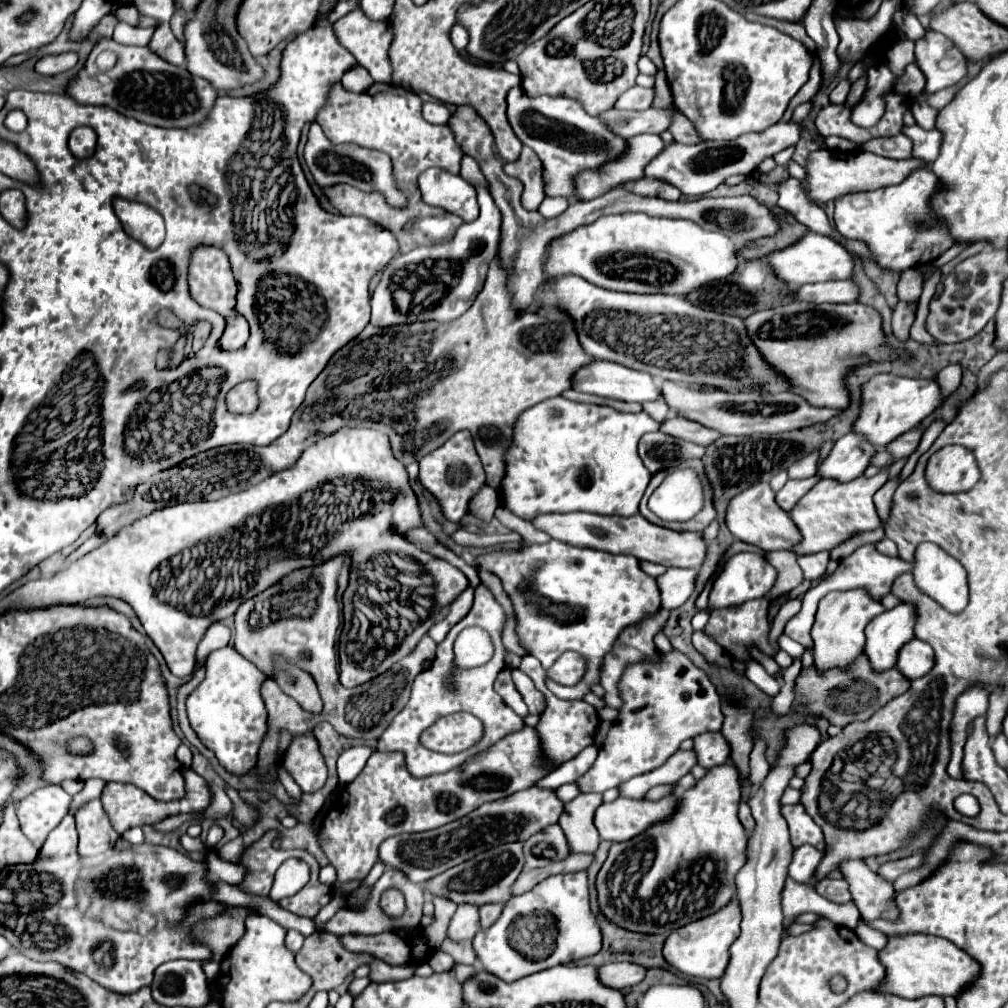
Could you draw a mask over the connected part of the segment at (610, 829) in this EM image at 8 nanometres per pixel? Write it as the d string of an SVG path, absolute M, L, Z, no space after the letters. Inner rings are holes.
M677 794L659 800L659 802L633 802L629 798L617 798L613 802L601 804L595 812L595 828L599 830L601 840L609 842L625 842L645 826L651 826L653 822L665 820L669 812L677 808Z

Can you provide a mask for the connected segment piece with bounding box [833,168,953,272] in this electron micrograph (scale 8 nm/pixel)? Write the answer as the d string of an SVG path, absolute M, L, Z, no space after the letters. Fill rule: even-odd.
M917 168L901 184L883 186L871 192L845 194L835 200L833 220L837 232L849 240L863 242L873 254L875 262L885 270L899 272L929 264L953 244L943 226L933 226L933 238L923 238L923 232L917 230L917 222L923 220L929 212L929 200L937 186L937 176L931 168Z

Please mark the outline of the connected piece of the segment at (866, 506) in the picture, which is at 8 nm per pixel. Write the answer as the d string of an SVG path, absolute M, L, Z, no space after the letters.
M881 470L879 474L865 478L859 476L849 482L833 482L833 480L821 480L817 482L791 510L789 516L795 522L801 540L791 548L797 556L801 554L813 554L821 550L833 550L837 544L847 540L853 532L859 530L875 530L881 526L879 516L875 512L873 494L887 482L887 470Z

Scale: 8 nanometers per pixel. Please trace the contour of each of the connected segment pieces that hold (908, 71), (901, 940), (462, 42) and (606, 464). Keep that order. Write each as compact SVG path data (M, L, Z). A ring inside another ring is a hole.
M909 64L905 68L905 74L897 80L895 88L897 88L897 92L901 92L905 96L923 94L923 90L925 90L925 76L921 74L919 66L917 64Z
M901 934L889 936L883 950L879 950L879 960L885 966L885 982L881 982L875 992L895 994L901 998L921 998L921 996L957 996L979 974L979 964L957 948L953 942L931 936L931 934Z
M455 24L450 31L450 39L458 51L463 51L469 42L469 34L463 26Z
M561 396L543 400L527 408L515 422L511 446L505 452L505 476L501 480L501 506L523 520L533 520L545 512L575 512L585 510L596 514L633 516L639 500L649 484L651 474L641 464L637 454L639 438L645 432L655 432L659 422L649 414L623 414L609 406L571 402Z

